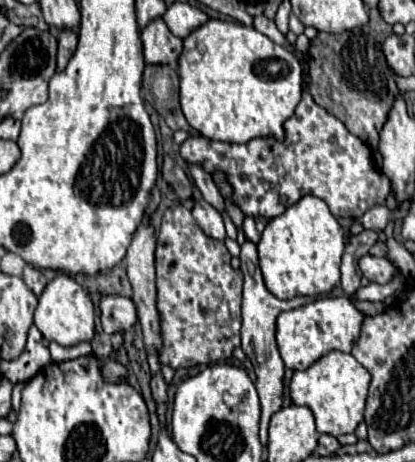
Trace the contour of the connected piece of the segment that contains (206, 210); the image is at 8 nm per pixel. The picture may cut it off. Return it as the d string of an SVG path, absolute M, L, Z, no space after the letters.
M194 198L192 216L194 216L196 224L198 224L210 238L216 238L216 240L224 240L224 238L226 238L224 222L222 222L220 212L218 212L216 208L212 208L206 200Z

